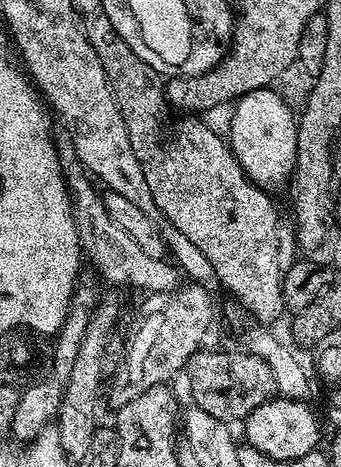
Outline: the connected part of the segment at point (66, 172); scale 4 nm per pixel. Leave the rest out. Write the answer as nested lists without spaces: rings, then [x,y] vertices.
[[[62,126],[56,127],[53,139],[63,167],[63,176],[67,180],[67,190],[71,193],[71,217],[86,263],[88,260],[93,264],[109,283],[128,284],[131,288],[140,288],[143,294],[168,292],[180,287],[181,272],[174,263],[167,264],[166,259],[149,258],[149,254],[145,254],[145,250],[141,250],[141,246],[137,246],[137,242],[133,242],[133,238],[129,238],[129,234],[125,234],[125,230],[121,230],[121,226],[117,226],[117,222],[109,218],[109,210],[103,204],[100,189],[96,187],[92,177],[78,160],[66,129]]]

